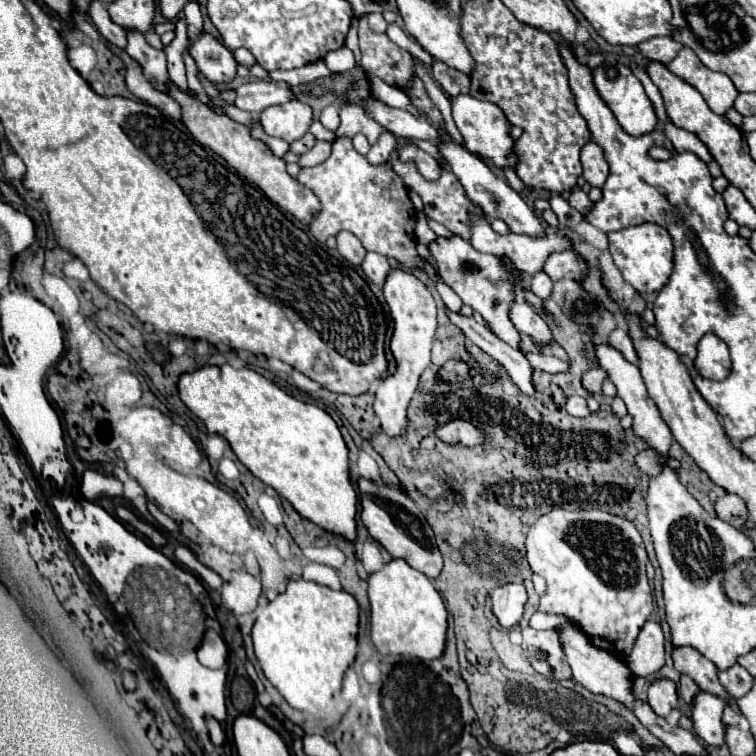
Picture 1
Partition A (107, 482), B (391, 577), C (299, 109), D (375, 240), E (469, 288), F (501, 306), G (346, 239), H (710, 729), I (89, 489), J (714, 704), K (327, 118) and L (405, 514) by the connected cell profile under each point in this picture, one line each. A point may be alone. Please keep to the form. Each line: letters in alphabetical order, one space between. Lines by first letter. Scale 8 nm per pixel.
A I
B
C
D
E F
G
H J
K
L

